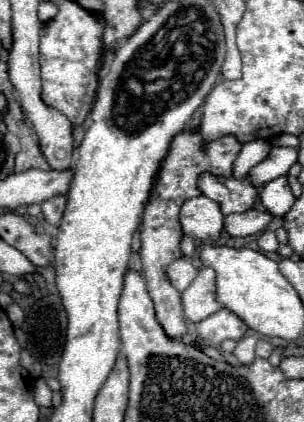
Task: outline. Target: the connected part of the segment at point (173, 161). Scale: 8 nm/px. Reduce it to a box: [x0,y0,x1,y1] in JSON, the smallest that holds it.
[140,130,242,338]

